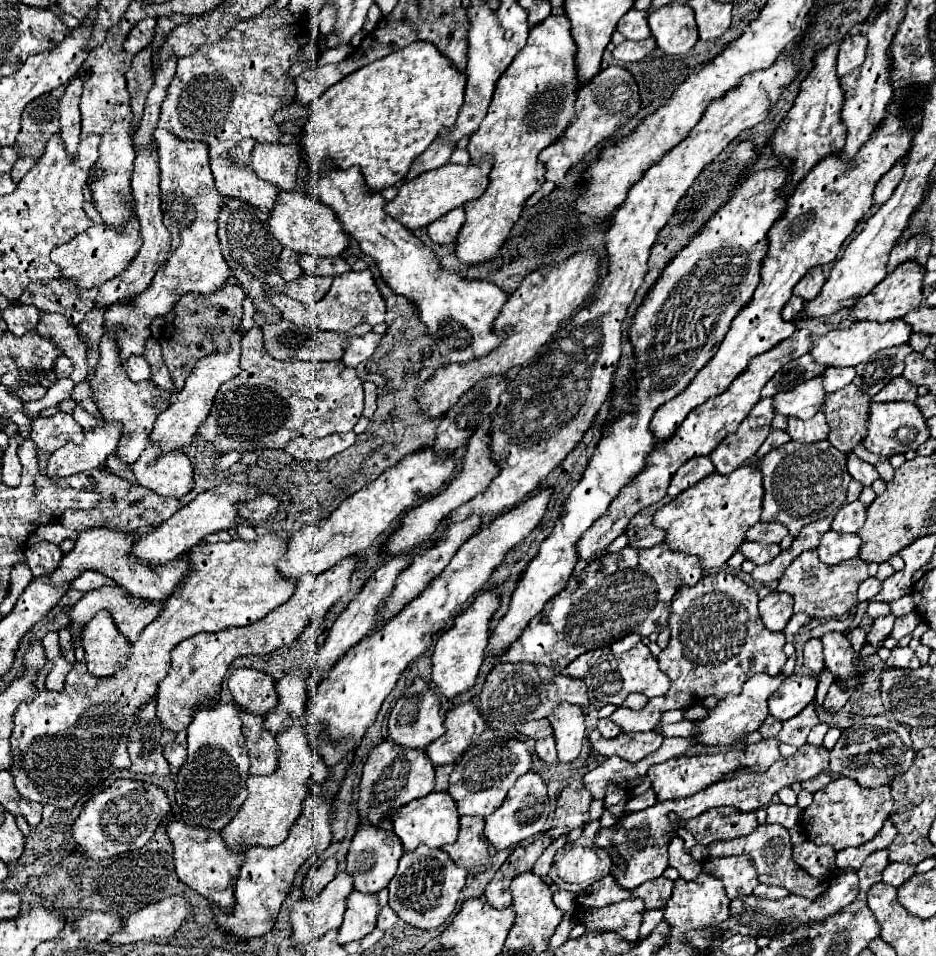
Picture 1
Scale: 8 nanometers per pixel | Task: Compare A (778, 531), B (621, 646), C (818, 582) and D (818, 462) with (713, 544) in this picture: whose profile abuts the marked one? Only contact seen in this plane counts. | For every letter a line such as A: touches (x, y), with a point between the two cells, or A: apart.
A: touches (749, 528)
B: apart
C: apart
D: touches (763, 488)

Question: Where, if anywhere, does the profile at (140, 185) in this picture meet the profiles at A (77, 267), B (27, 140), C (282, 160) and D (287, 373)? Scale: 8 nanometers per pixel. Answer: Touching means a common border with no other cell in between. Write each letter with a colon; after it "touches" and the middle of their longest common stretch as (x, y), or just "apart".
A: touches (134, 255)
B: apart
C: apart
D: apart

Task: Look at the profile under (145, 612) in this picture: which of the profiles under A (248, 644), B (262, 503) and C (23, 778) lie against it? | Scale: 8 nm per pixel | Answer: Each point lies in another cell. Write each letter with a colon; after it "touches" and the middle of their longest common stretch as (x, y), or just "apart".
A: apart
B: apart
C: touches (151, 622)

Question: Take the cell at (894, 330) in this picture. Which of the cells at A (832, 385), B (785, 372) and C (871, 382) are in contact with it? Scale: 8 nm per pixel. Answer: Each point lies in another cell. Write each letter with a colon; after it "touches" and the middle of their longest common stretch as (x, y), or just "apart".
A: touches (840, 367)
B: touches (816, 362)
C: touches (882, 349)

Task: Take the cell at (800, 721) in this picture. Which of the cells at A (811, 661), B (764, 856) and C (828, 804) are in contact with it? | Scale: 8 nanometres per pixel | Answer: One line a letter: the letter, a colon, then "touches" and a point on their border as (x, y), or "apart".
A: apart
B: apart
C: apart

